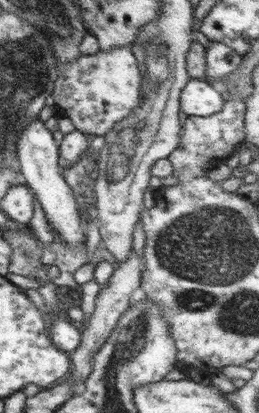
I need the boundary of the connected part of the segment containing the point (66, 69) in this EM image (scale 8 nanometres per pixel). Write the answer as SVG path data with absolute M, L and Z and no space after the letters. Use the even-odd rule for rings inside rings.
M114 46L108 52L100 49L95 54L80 56L60 68L51 95L60 114L70 118L76 129L84 134L104 136L144 100L138 59L129 46Z

